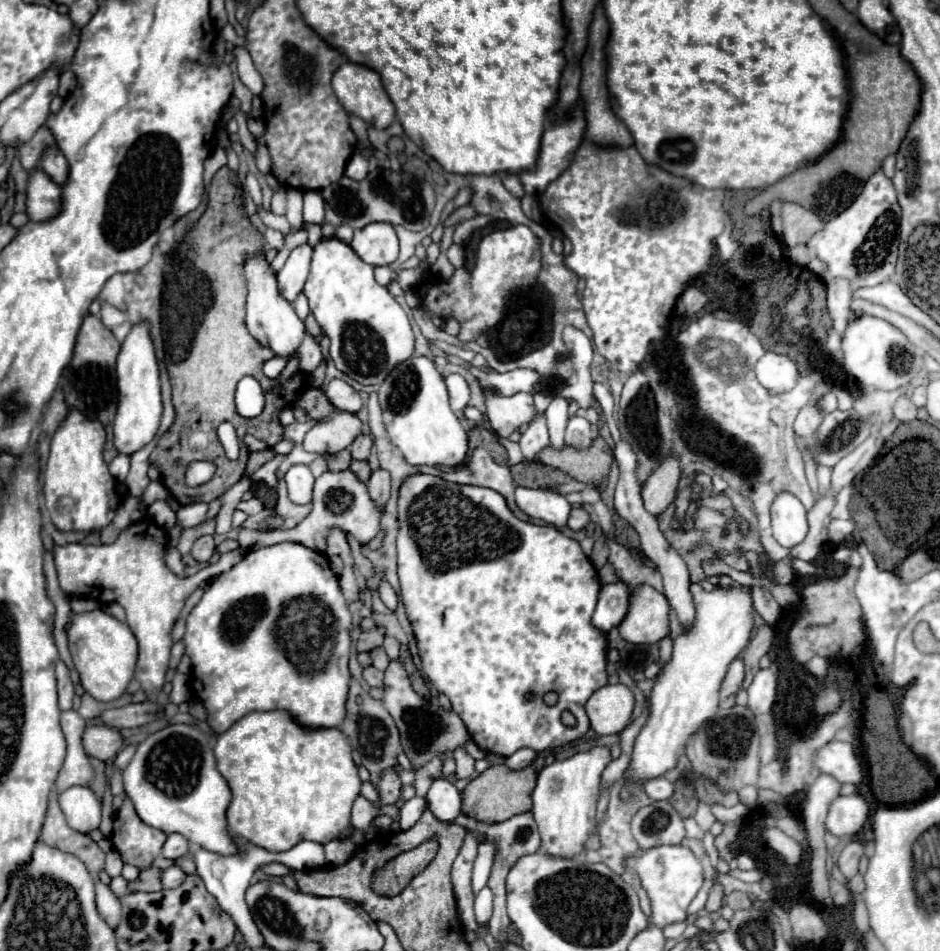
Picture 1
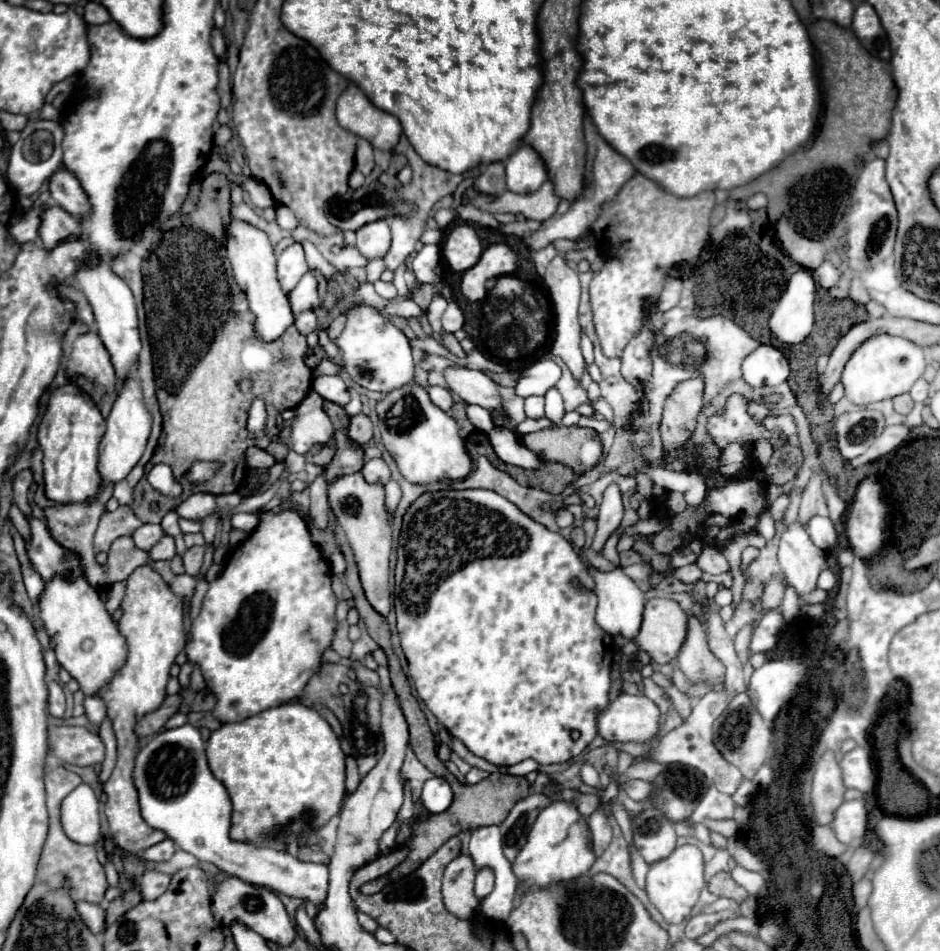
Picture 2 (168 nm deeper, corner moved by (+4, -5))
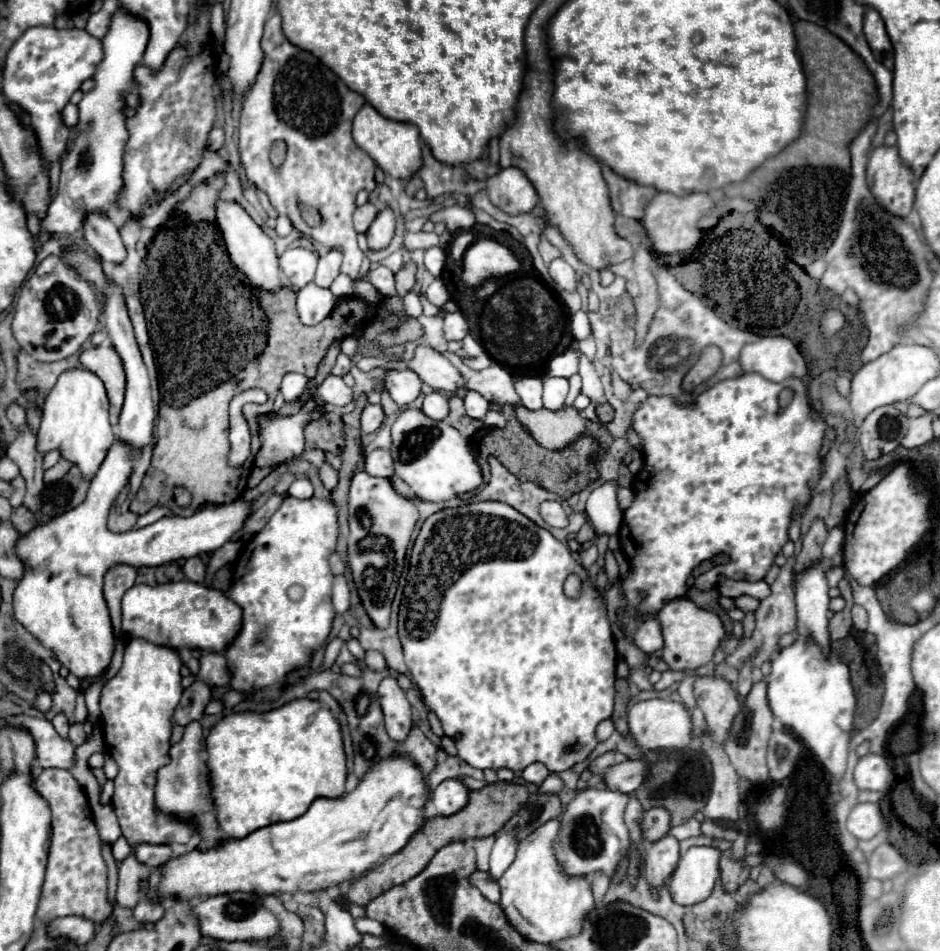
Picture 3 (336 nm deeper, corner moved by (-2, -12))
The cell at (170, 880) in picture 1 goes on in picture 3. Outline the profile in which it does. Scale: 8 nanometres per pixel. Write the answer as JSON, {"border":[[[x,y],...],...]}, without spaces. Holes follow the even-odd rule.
{"border":[[[141,900],[135,908],[133,908],[133,918],[139,924],[155,924],[157,920],[161,920],[165,914],[165,906],[163,902],[149,902],[149,900]]]}

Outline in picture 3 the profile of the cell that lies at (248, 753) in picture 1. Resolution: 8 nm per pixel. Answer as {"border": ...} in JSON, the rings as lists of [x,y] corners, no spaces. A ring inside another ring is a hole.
{"border":[[[297,698],[269,712],[237,712],[221,718],[205,738],[209,786],[221,830],[229,838],[243,838],[267,824],[299,818],[319,796],[345,794],[345,750],[337,718],[319,700]]]}

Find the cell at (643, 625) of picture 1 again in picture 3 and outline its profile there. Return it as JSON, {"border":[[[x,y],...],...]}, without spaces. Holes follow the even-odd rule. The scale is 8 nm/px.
{"border":[[[679,598],[663,606],[659,612],[659,622],[663,628],[665,636],[665,646],[663,646],[663,660],[669,664],[671,670],[695,670],[711,662],[713,654],[717,652],[721,640],[725,638],[725,628],[721,618],[715,612],[701,610],[697,608],[691,600]]]}

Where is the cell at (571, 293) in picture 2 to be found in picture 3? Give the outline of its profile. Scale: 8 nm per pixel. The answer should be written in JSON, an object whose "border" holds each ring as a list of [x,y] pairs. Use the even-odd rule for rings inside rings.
{"border":[[[555,258],[551,264],[549,264],[549,276],[565,290],[575,290],[577,288],[577,276],[575,276],[575,270],[563,260],[563,258]]]}

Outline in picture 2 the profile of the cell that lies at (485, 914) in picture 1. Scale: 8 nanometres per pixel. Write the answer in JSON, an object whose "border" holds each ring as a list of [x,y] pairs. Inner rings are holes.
{"border":[[[481,869],[481,873],[477,873],[477,879],[475,879],[477,899],[483,899],[493,891],[493,881],[495,881],[495,877],[493,877],[493,873],[489,873],[489,869]]]}

